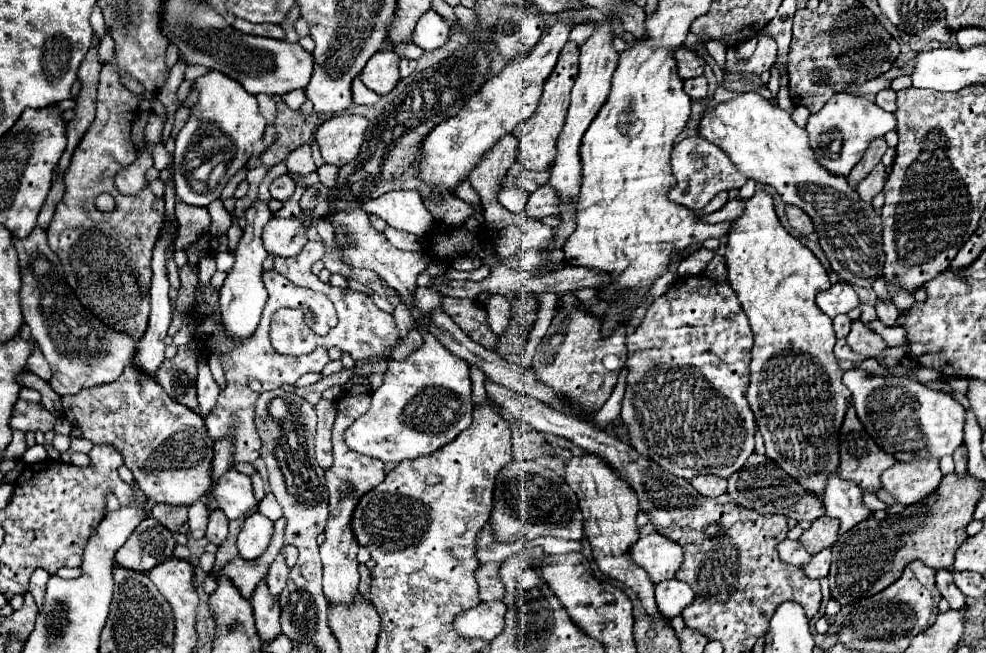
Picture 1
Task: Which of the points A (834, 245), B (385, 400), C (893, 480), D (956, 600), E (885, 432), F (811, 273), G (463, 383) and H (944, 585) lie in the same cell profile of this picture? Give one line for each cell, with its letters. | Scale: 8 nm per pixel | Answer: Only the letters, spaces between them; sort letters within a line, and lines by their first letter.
A
B G
C
D H
E
F

